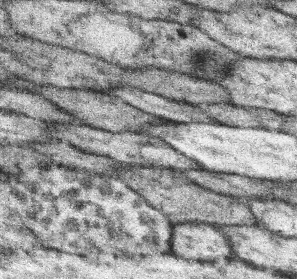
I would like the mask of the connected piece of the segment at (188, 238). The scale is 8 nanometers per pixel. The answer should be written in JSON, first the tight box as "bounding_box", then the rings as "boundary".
{"bounding_box":[171,222,234,261],"boundary":[[[203,222],[173,224],[171,245],[173,251],[185,259],[213,261],[219,258],[234,258],[233,246],[228,235],[217,225]]]}

